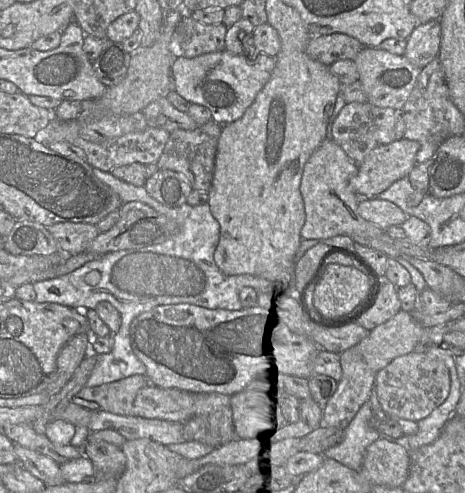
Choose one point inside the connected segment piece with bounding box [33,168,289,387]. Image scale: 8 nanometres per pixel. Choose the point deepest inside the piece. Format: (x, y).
(182, 269)

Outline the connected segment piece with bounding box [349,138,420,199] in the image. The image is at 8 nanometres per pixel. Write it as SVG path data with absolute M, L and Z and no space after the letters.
M401 139L374 148L358 165L358 172L349 184L357 194L369 199L389 188L395 181L407 177L416 163L420 144Z

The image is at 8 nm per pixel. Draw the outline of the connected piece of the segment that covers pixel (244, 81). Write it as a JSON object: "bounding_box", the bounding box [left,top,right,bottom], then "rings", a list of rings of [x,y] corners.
{"bounding_box":[172,50,275,124],"rings":[[[224,50],[193,58],[177,57],[172,65],[172,75],[175,90],[180,96],[191,104],[207,107],[216,123],[228,124],[243,116],[270,79],[275,63],[275,57],[264,53],[250,58],[246,54],[232,54]]]}

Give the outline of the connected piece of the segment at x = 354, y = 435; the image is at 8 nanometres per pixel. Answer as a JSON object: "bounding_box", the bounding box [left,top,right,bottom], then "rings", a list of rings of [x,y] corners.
{"bounding_box":[324,401,381,470],"rings":[[[368,401],[344,430],[342,441],[336,446],[328,448],[324,452],[324,456],[334,459],[350,469],[359,470],[367,447],[381,437],[380,433],[371,425],[372,417],[373,411]]]}

